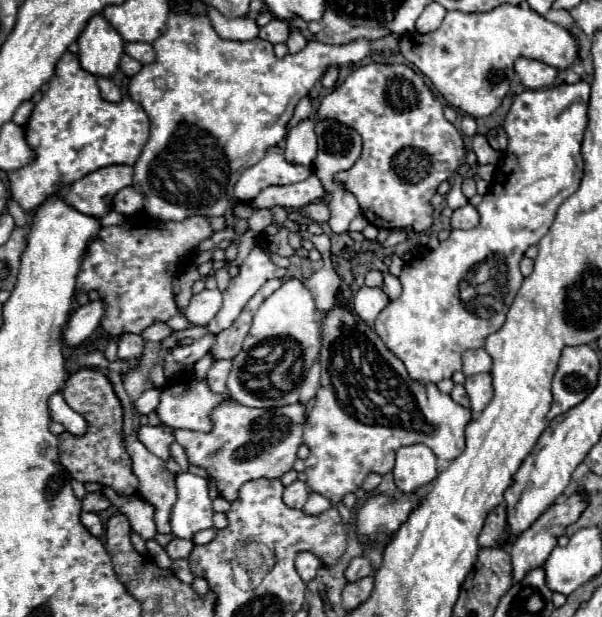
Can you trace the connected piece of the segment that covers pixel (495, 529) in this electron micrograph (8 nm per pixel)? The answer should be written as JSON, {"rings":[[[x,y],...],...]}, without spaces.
{"rings":[[[504,505],[492,509],[488,513],[488,519],[484,521],[484,527],[478,535],[480,547],[498,547],[504,539],[504,525],[506,525],[506,509]]]}

